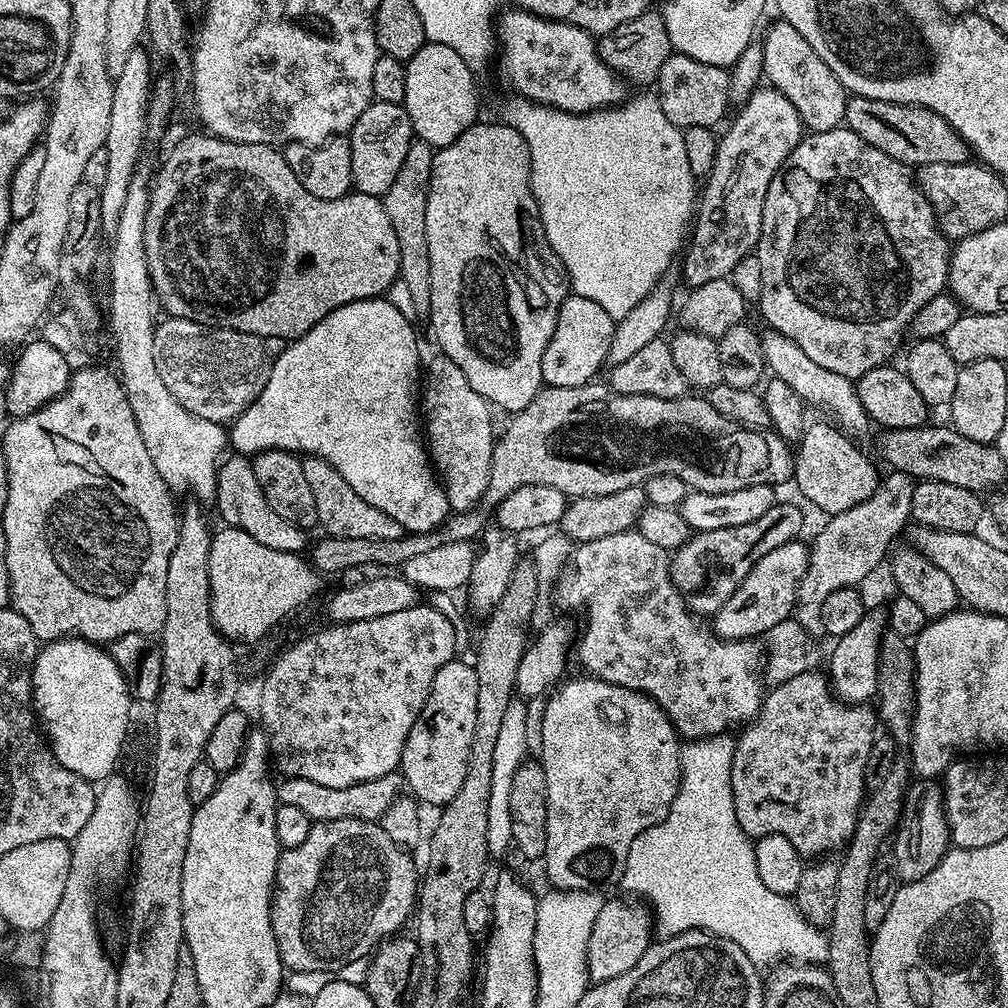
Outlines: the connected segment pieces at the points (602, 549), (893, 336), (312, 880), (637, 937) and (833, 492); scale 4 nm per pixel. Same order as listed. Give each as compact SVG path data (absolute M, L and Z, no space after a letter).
M639 530L577 543L568 565L555 581L555 588L556 604L562 611L584 611L584 629L578 632L574 656L588 671L585 673L649 696L672 719L672 725L685 741L723 736L739 720L751 722L759 714L766 695L762 683L765 649L755 639L721 640L712 631L711 623L697 616L688 607L684 593L674 586L669 553L662 546L654 546Z
M841 126L805 135L800 145L786 158L786 162L781 164L778 174L774 174L766 190L766 206L762 206L762 230L754 253L754 259L760 263L760 312L771 331L781 332L802 346L802 351L811 360L818 362L822 370L834 370L834 374L842 374L842 378L853 382L859 380L862 374L885 367L891 361L888 359L895 354L904 332L906 336L909 331L914 314L918 314L918 310L922 310L930 298L941 295L948 282L950 241L936 223L936 215L932 213L930 202L922 194L913 173L911 176L908 172L911 171L905 165L882 154L882 150L873 144L862 142L862 138L858 138L858 134L851 132L848 127Z
M342 818L341 820L321 820L313 823L310 835L306 842L293 848L281 851L280 861L276 863L276 883L272 889L272 929L274 938L278 942L280 957L285 969L293 972L335 972L342 966L350 966L350 962L363 960L373 950L380 947L381 943L395 937L396 932L404 923L409 923L418 899L418 868L411 860L409 853L397 845L389 834L380 828L379 823L370 820L355 820Z
M605 899L602 910L598 910L598 918L594 918L594 930L590 930L590 946L586 952L588 979L592 984L626 974L626 970L646 954L654 940L654 916L647 907L644 908L631 908L624 900Z
M809 423L804 429L794 448L796 458L796 474L794 485L816 508L821 508L824 514L835 514L850 510L850 506L858 506L858 502L866 502L882 479L881 473L876 473L872 460L859 448L857 441L846 432L841 432L835 424Z

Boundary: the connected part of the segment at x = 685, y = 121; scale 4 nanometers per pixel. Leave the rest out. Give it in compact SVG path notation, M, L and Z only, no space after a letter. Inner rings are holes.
M673 54L662 65L654 92L662 106L662 114L666 114L676 128L683 130L690 126L706 126L715 129L716 123L724 116L724 107L730 104L729 79L729 69L710 66L710 62L698 62L698 58Z

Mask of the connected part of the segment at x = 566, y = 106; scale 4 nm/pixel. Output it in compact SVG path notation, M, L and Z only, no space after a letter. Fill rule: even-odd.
M505 11L498 20L498 52L499 55L504 55L504 76L512 83L511 91L515 95L522 96L525 100L533 100L536 104L548 104L551 108L577 114L624 103L625 81L614 70L610 70L606 62L600 60L598 40L593 33L566 22L545 20L543 16L535 16L532 12L511 11Z

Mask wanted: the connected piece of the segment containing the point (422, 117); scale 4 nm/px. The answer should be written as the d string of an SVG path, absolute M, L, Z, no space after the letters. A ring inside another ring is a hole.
M425 42L404 65L406 98L403 106L410 114L412 130L417 140L425 140L434 150L450 146L467 128L477 123L480 112L480 92L476 89L474 70L450 46Z

